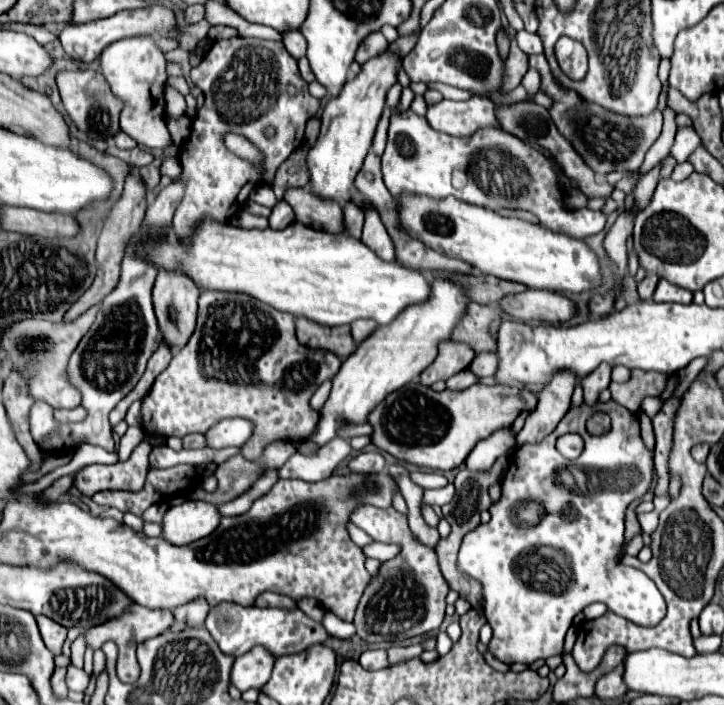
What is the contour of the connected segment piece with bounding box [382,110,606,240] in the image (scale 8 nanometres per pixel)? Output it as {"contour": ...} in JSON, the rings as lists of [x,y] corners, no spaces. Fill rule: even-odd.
{"contour":[[[410,110],[400,114],[396,112],[390,118],[388,144],[382,154],[382,174],[392,196],[398,196],[400,192],[414,192],[432,198],[456,196],[464,202],[492,210],[520,208],[536,214],[540,224],[548,230],[578,240],[598,234],[606,224],[606,216],[602,212],[588,208],[564,210],[558,186],[558,166],[540,152],[528,148],[520,138],[496,128],[482,128],[470,138],[456,138],[436,132],[426,118]],[[458,168],[468,170],[468,184],[460,192],[452,186],[452,172]]]}

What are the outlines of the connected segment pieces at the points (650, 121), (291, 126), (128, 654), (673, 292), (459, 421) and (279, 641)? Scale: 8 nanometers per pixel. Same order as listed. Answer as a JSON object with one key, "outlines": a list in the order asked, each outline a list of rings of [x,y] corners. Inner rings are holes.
{"outlines":[[[[544,54],[530,56],[528,64],[530,64],[530,68],[538,70],[540,78],[542,78],[540,90],[552,98],[552,106],[548,108],[548,112],[554,118],[556,128],[574,146],[574,150],[578,150],[582,160],[598,176],[614,172],[618,168],[620,170],[636,170],[636,168],[642,166],[648,148],[658,140],[660,130],[662,130],[662,112],[658,108],[654,110],[654,114],[650,112],[648,116],[628,118],[628,116],[610,112],[610,110],[606,110],[606,108],[602,108],[602,106],[598,106],[594,102],[588,102],[588,100],[580,98],[580,110],[578,110],[578,94],[574,90],[570,90],[570,88],[560,86],[554,80]]],[[[230,38],[222,42],[214,42],[206,58],[190,70],[190,80],[204,92],[204,106],[198,110],[198,114],[192,120],[192,134],[190,140],[182,146],[180,162],[182,162],[182,180],[186,182],[186,196],[182,198],[180,206],[176,208],[172,230],[174,236],[188,242],[192,236],[192,228],[196,222],[204,216],[210,216],[218,222],[228,222],[234,218],[242,206],[246,206],[246,200],[254,186],[258,182],[270,182],[274,180],[274,174],[278,166],[304,143],[304,131],[306,120],[310,118],[310,104],[312,96],[308,92],[308,82],[300,76],[296,60],[288,54],[288,50],[282,46],[282,42],[274,40],[260,40],[260,38]],[[274,126],[276,136],[266,138],[264,128]],[[236,132],[246,138],[250,138],[262,152],[264,152],[264,164],[253,165],[231,153],[222,142],[222,134]]],[[[128,606],[126,612],[122,612],[120,616],[104,622],[104,624],[98,624],[94,628],[88,628],[86,630],[86,642],[92,646],[92,648],[100,648],[104,642],[112,640],[118,644],[118,678],[126,684],[134,684],[140,676],[140,666],[138,666],[138,660],[134,660],[134,650],[136,650],[136,644],[146,640],[146,638],[154,638],[154,636],[160,636],[162,632],[166,632],[170,626],[174,624],[174,616],[170,610],[150,610],[150,608],[142,608],[142,606]]],[[[660,280],[654,292],[654,302],[680,302],[680,304],[690,304],[692,302],[692,292],[680,286],[674,286],[666,280]]],[[[410,382],[400,390],[390,392],[380,404],[372,408],[366,422],[372,426],[372,444],[396,460],[430,468],[454,470],[470,450],[502,426],[512,426],[520,410],[534,410],[536,396],[518,386],[484,386],[474,384],[466,390],[434,392],[428,386]]],[[[222,602],[214,608],[210,608],[208,618],[204,622],[212,638],[218,642],[220,650],[226,654],[242,656],[254,646],[266,646],[274,656],[284,654],[296,654],[306,650],[312,644],[322,644],[328,638],[328,632],[322,624],[308,618],[302,610],[284,610],[284,608],[258,608],[258,606],[238,606],[232,602]]]]}

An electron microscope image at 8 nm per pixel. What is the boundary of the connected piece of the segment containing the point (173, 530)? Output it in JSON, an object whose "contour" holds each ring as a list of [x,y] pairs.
{"contour":[[[186,500],[168,508],[162,522],[164,538],[172,544],[190,544],[214,532],[220,520],[222,514],[214,504],[202,500]]]}

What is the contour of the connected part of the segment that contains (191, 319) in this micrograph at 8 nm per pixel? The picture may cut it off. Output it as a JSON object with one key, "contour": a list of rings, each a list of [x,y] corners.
{"contour":[[[158,272],[156,284],[154,284],[154,312],[158,318],[158,328],[162,334],[162,342],[170,346],[172,352],[178,352],[190,338],[196,326],[196,312],[198,312],[198,296],[200,288],[190,282],[190,278],[182,274],[170,274],[170,272]]]}

